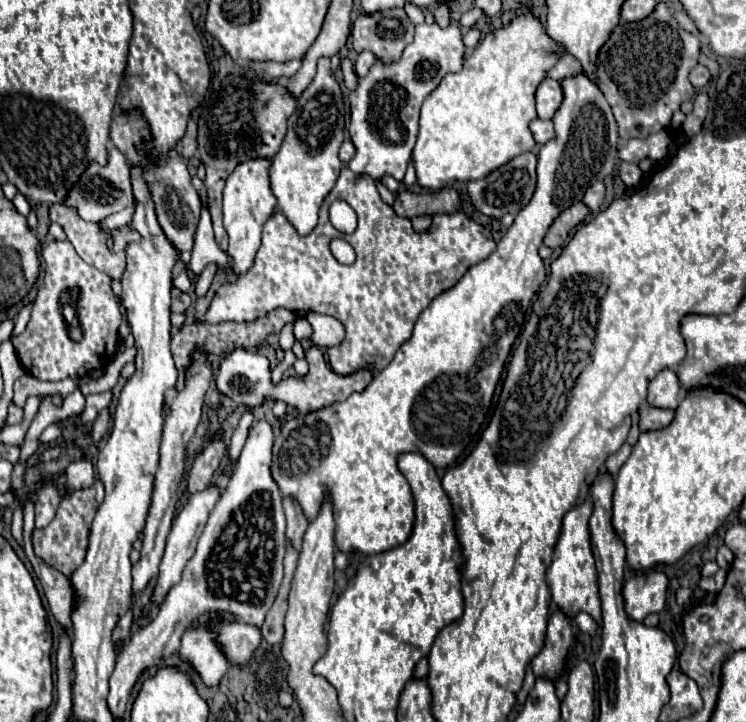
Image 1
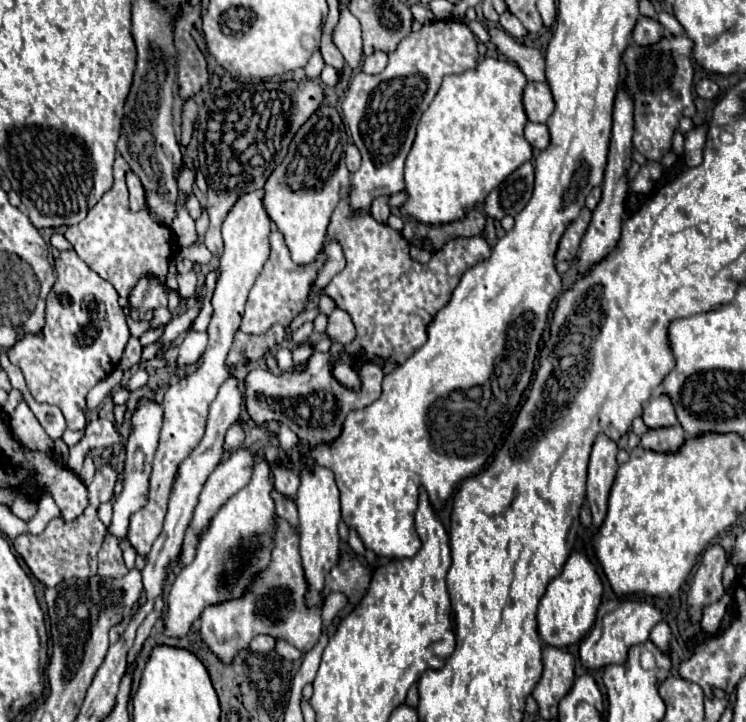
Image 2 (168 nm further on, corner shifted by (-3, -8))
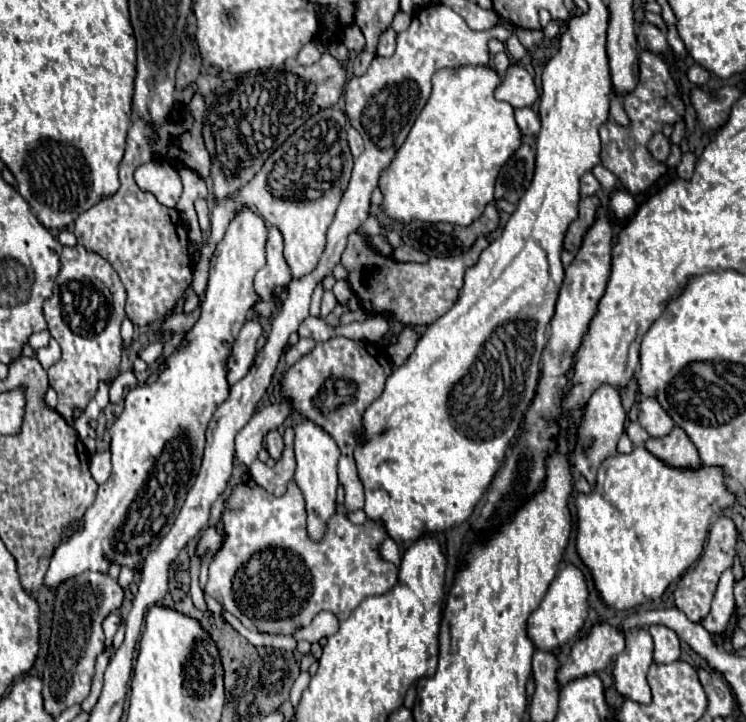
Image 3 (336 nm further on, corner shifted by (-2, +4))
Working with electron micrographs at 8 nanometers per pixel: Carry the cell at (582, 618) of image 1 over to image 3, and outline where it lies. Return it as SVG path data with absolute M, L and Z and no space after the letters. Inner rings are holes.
M609 622L593 626L591 634L579 640L573 646L573 652L569 652L567 660L559 666L557 672L559 690L563 690L563 686L569 684L571 680L601 672L623 648L625 634L617 626L611 626Z

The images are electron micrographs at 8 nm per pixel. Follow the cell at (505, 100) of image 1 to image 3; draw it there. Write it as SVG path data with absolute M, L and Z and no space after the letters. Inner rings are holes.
M487 66L443 68L433 76L433 92L421 114L417 116L407 140L395 154L395 160L379 174L379 190L383 192L381 210L387 218L407 224L411 220L421 222L449 222L467 226L473 224L483 208L493 202L493 186L501 166L521 144L521 132L515 124L513 106L497 102L493 92L501 84L501 76Z

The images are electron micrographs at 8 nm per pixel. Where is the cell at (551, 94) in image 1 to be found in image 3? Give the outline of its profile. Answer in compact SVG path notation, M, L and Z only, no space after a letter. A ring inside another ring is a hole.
M511 64L503 74L501 84L495 88L495 98L509 102L513 108L525 108L533 106L539 100L539 92L529 72L521 66Z

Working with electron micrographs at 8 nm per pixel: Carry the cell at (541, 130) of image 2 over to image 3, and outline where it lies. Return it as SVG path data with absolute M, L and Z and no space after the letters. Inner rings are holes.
M517 108L515 110L515 120L517 120L517 126L519 126L521 134L535 136L541 130L539 116L531 108Z

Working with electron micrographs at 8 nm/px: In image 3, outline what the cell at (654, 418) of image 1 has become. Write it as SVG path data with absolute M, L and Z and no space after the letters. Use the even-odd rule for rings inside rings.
M675 426L665 438L649 438L645 448L671 468L701 468L695 446L679 426Z

